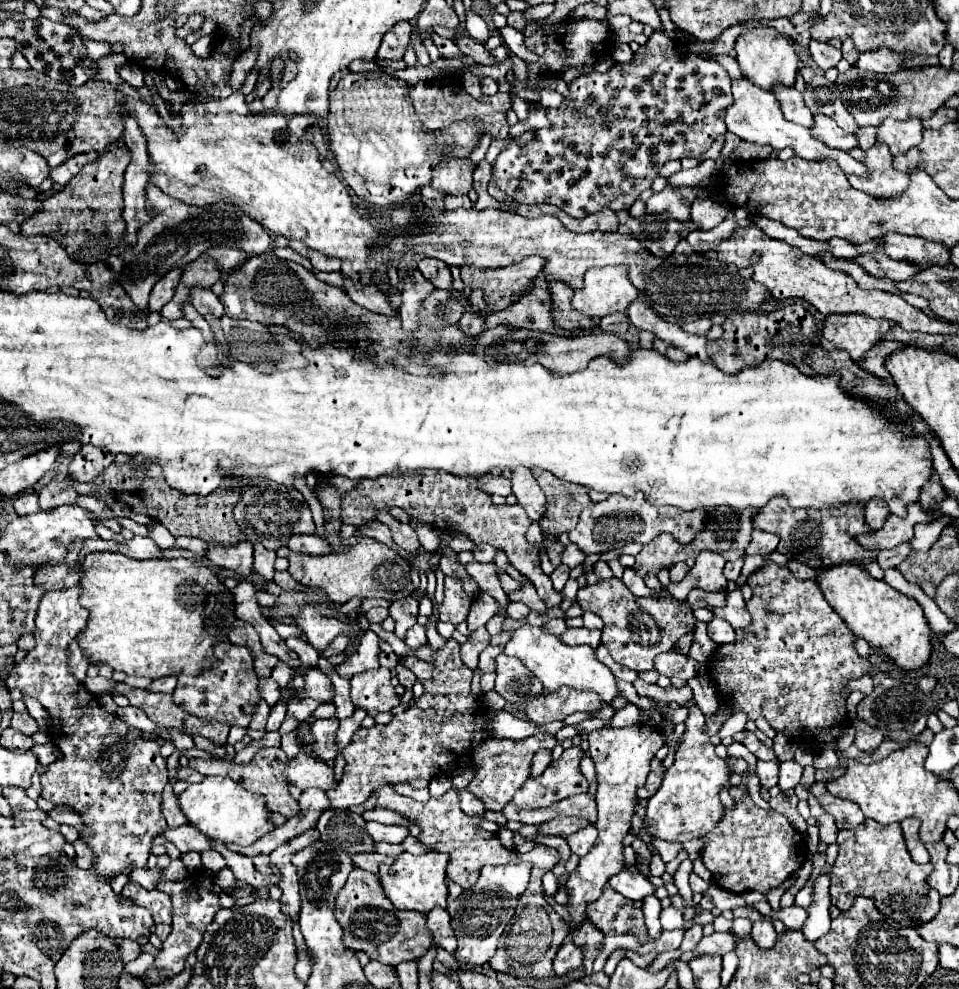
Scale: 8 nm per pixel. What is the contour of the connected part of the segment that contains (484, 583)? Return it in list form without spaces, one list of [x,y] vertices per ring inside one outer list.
[[[468,562],[466,570],[470,572],[470,576],[478,582],[482,592],[492,592],[492,596],[496,596],[496,600],[500,600],[500,604],[504,604],[504,608],[508,606],[508,596],[504,594],[502,586],[500,586],[500,578],[498,578],[498,568],[494,562],[490,564],[482,564],[482,562]]]

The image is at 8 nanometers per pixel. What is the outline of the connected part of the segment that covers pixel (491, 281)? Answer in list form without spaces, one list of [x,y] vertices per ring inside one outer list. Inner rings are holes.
[[[524,258],[518,264],[498,270],[484,270],[476,266],[460,268],[462,282],[472,290],[482,290],[484,300],[488,304],[488,312],[502,308],[502,300],[510,300],[512,296],[520,296],[530,290],[530,280],[540,272],[544,260],[542,258]]]

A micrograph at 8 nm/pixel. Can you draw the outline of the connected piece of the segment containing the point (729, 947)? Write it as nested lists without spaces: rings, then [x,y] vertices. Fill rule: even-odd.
[[[726,932],[726,934],[710,934],[710,936],[704,936],[702,942],[696,946],[694,954],[700,956],[700,954],[720,954],[724,956],[726,952],[732,952],[736,948],[736,936],[734,932]]]

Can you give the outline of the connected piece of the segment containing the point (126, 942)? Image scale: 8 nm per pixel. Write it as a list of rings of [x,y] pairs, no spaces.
[[[114,939],[116,942],[116,946],[118,946],[118,950],[120,950],[120,958],[122,958],[122,962],[124,964],[128,964],[128,962],[132,962],[138,954],[140,954],[140,944],[138,942],[132,942],[130,939]]]

